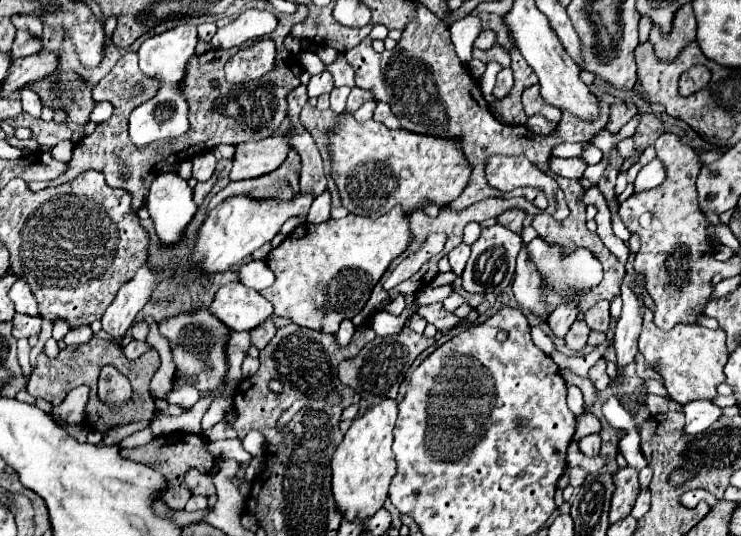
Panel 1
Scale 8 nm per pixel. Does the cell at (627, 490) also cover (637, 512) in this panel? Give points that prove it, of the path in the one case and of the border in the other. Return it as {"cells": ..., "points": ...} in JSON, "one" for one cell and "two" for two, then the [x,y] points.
{"cells":"two","points":[[630,515],[635,505],[636,499],[642,489]]}

